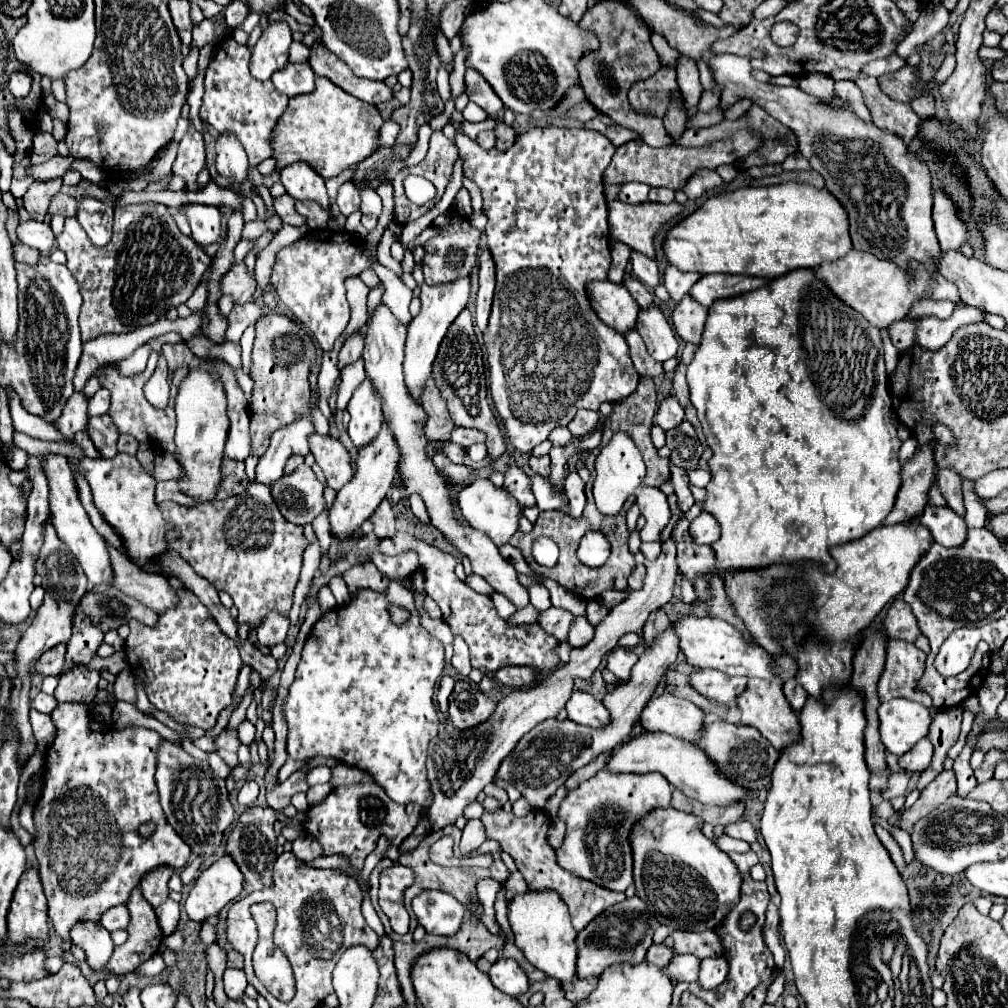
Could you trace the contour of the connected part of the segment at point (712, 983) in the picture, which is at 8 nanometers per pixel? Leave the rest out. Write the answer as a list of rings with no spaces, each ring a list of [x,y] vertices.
[[[721,956],[719,958],[705,958],[705,960],[701,960],[701,966],[699,966],[697,984],[703,990],[711,990],[727,978],[727,972],[729,972],[729,966],[727,966],[725,958],[721,958]]]

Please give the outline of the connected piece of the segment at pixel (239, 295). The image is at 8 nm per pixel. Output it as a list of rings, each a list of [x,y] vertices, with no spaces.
[[[245,264],[233,266],[231,272],[227,272],[227,278],[223,278],[223,284],[219,284],[219,288],[223,288],[223,294],[229,294],[235,304],[249,302],[251,294],[255,292],[255,286],[257,282],[247,274]]]

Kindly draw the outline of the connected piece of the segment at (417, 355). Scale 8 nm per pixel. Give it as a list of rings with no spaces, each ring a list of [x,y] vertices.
[[[455,280],[451,284],[441,284],[441,286],[421,286],[421,312],[411,320],[409,330],[407,330],[407,350],[405,350],[405,386],[415,402],[421,402],[423,394],[423,384],[427,384],[431,376],[431,364],[437,356],[437,348],[447,334],[447,328],[451,322],[461,314],[461,310],[469,302],[469,280]]]

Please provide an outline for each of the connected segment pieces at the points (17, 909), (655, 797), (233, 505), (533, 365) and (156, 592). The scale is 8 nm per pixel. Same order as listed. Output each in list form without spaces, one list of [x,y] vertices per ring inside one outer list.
[[[33,866],[23,872],[13,894],[7,914],[7,930],[13,942],[23,942],[25,938],[49,938],[47,900],[41,888],[39,870]]]
[[[597,772],[589,780],[581,782],[575,790],[569,790],[567,796],[563,798],[563,804],[559,804],[557,818],[567,824],[567,834],[565,842],[557,852],[557,862],[573,872],[575,876],[587,878],[603,888],[615,890],[615,892],[625,892],[627,886],[633,884],[631,876],[631,848],[629,848],[629,830],[639,816],[647,814],[653,808],[667,808],[671,800],[671,784],[667,784],[667,778],[655,774],[611,774],[611,772]]]
[[[253,482],[239,496],[195,506],[161,502],[159,510],[167,524],[171,524],[171,532],[167,532],[171,548],[179,552],[197,574],[233,598],[239,610],[239,626],[247,624],[249,630],[255,630],[269,612],[289,614],[293,590],[301,574],[301,556],[309,540],[299,524],[291,524],[281,516],[269,486]]]
[[[555,126],[533,128],[529,132],[523,132],[517,136],[515,144],[503,152],[497,148],[491,148],[491,150],[479,148],[479,144],[465,134],[457,134],[455,140],[457,140],[459,154],[463,158],[465,178],[473,180],[481,188],[481,194],[483,194],[483,214],[487,216],[485,236],[487,236],[487,246],[489,246],[493,260],[495,260],[495,268],[497,268],[493,312],[489,318],[489,326],[483,334],[483,340],[485,340],[485,346],[489,352],[487,360],[489,360],[491,396],[493,396],[495,408],[505,424],[505,432],[507,432],[509,442],[519,452],[531,452],[533,446],[547,440],[547,436],[553,428],[567,426],[573,420],[573,416],[577,414],[577,410],[581,410],[581,408],[599,410],[599,406],[603,402],[611,402],[611,404],[619,402],[619,400],[627,398],[631,392],[635,392],[635,388],[639,384],[639,374],[635,372],[633,362],[629,358],[629,346],[625,342],[625,336],[611,330],[607,324],[603,324],[603,320],[599,320],[599,316],[591,308],[591,302],[587,300],[587,284],[591,280],[607,280],[609,266],[611,266],[611,238],[609,238],[609,226],[607,226],[607,202],[603,196],[603,172],[609,166],[611,156],[615,154],[617,148],[601,132],[587,130],[587,128],[555,128]]]
[[[107,544],[107,552],[111,556],[115,588],[127,592],[129,596],[135,596],[155,612],[163,612],[177,604],[177,598],[171,592],[171,586],[165,576],[141,570],[111,544]]]

